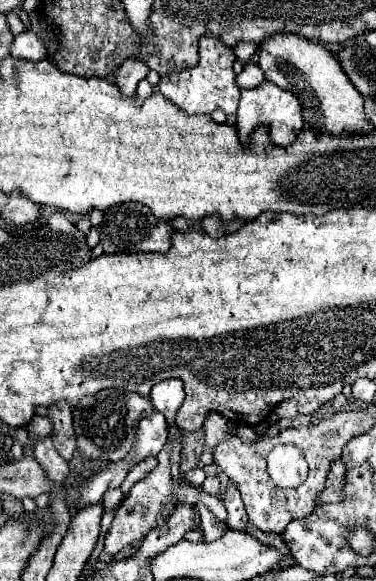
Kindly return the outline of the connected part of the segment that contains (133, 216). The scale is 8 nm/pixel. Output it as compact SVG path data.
M127 202L127 204L119 204L119 206L111 206L103 212L103 220L101 220L101 246L105 250L105 254L121 254L121 252L167 252L171 242L171 232L173 228L163 222L157 220L153 216L153 212L143 206L143 204L135 204L135 202Z

